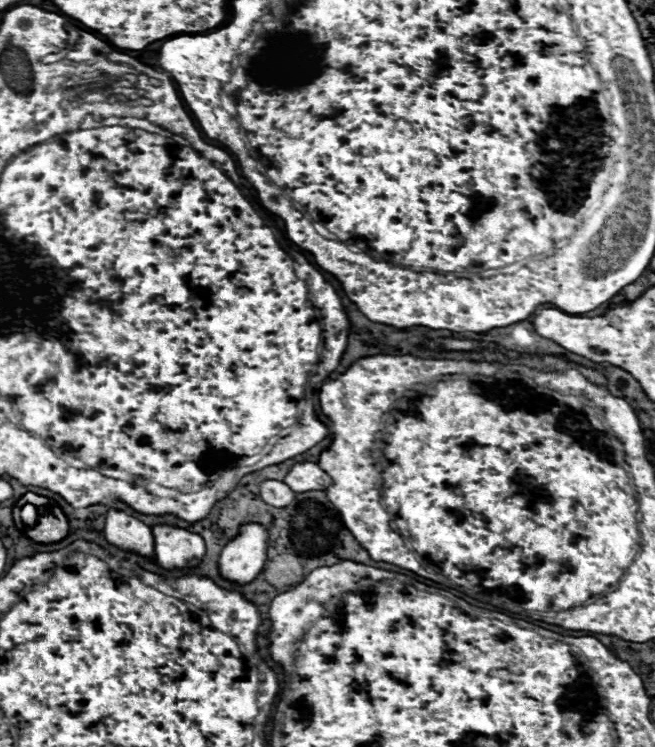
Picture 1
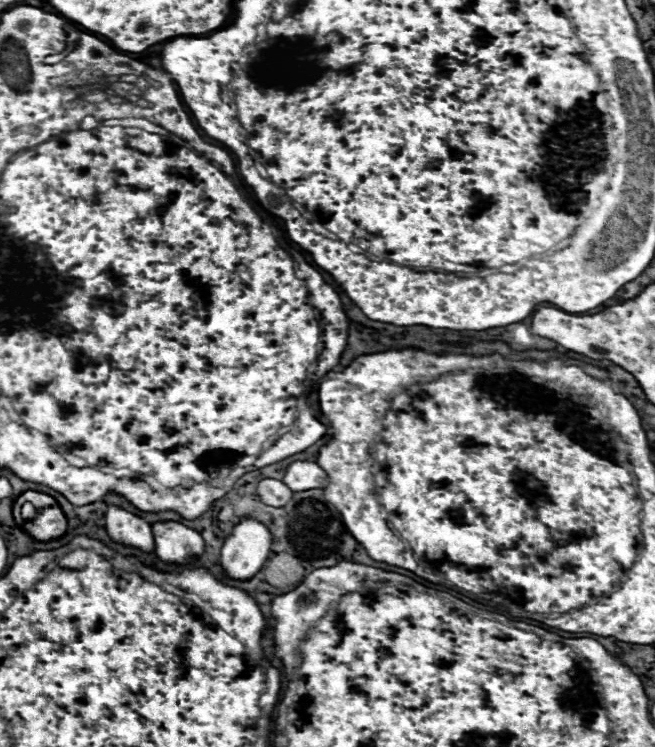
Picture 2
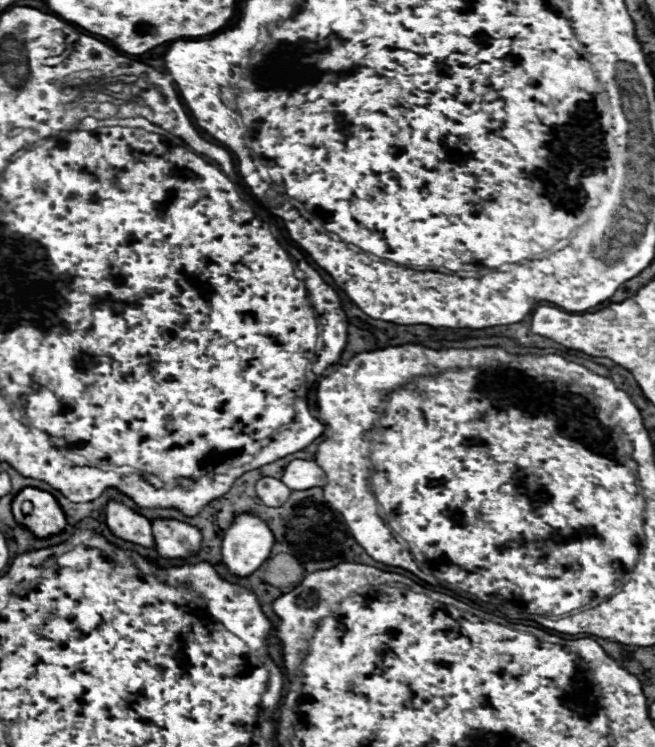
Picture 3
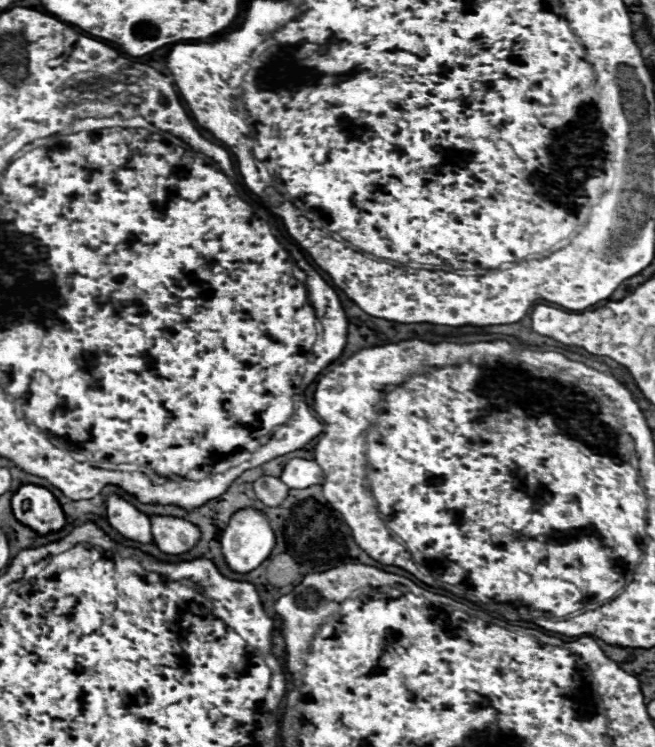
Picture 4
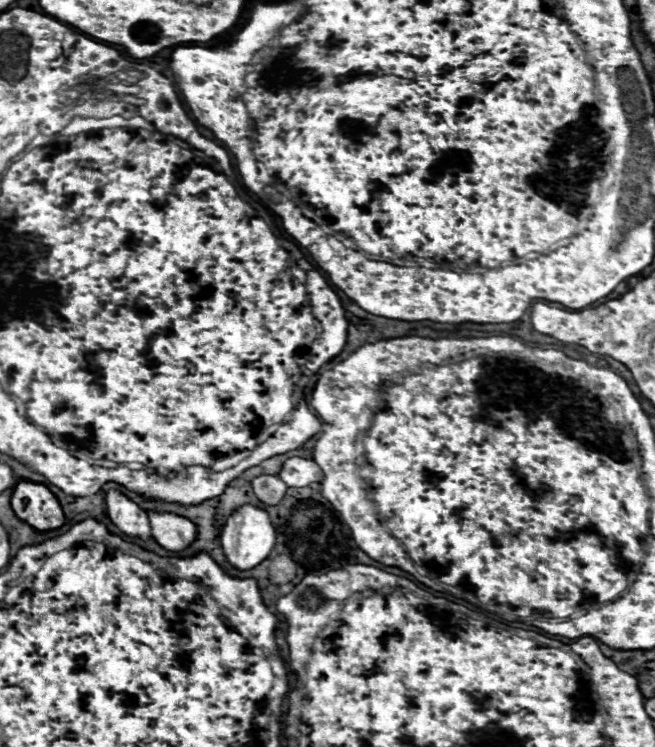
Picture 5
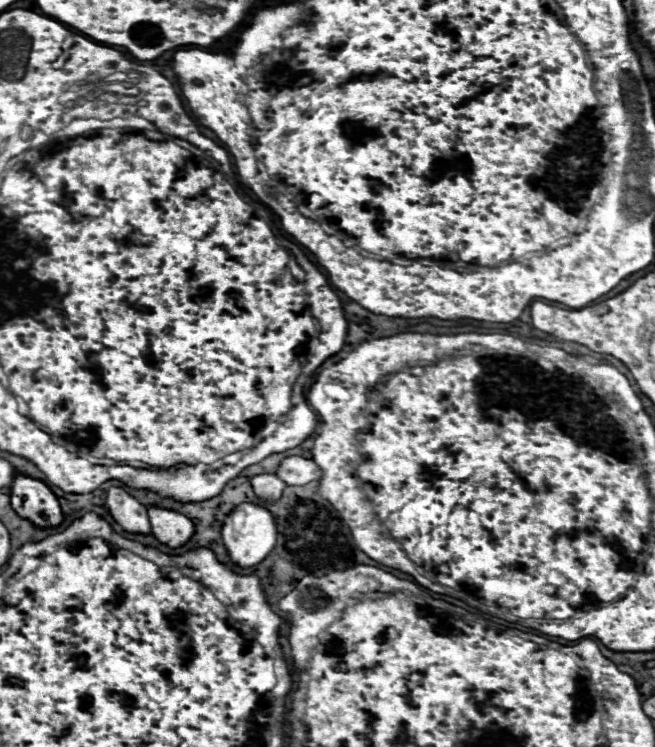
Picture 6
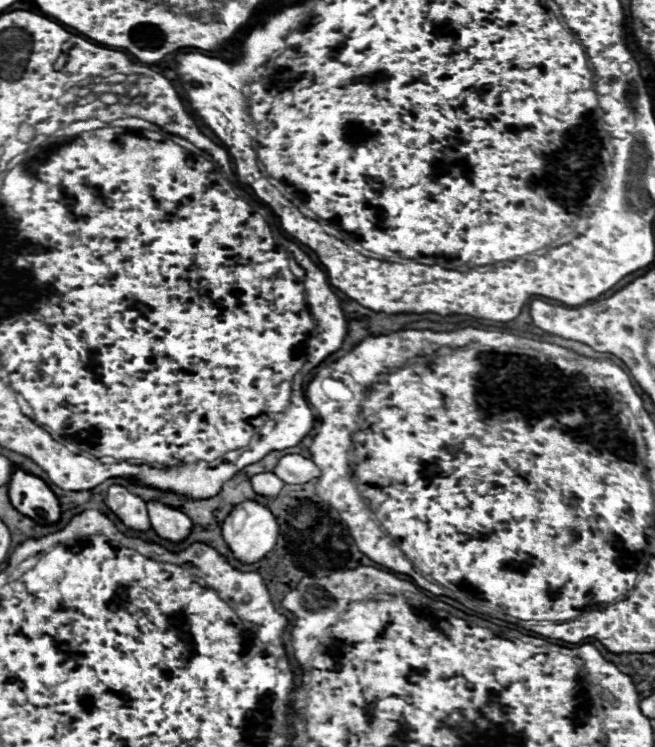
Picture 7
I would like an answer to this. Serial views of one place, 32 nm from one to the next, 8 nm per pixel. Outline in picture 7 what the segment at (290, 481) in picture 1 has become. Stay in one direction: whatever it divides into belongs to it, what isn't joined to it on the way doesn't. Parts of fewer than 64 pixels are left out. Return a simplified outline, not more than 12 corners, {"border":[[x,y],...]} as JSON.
{"border":[[300,454],[280,458],[274,474],[286,484],[304,484],[320,470]]}

